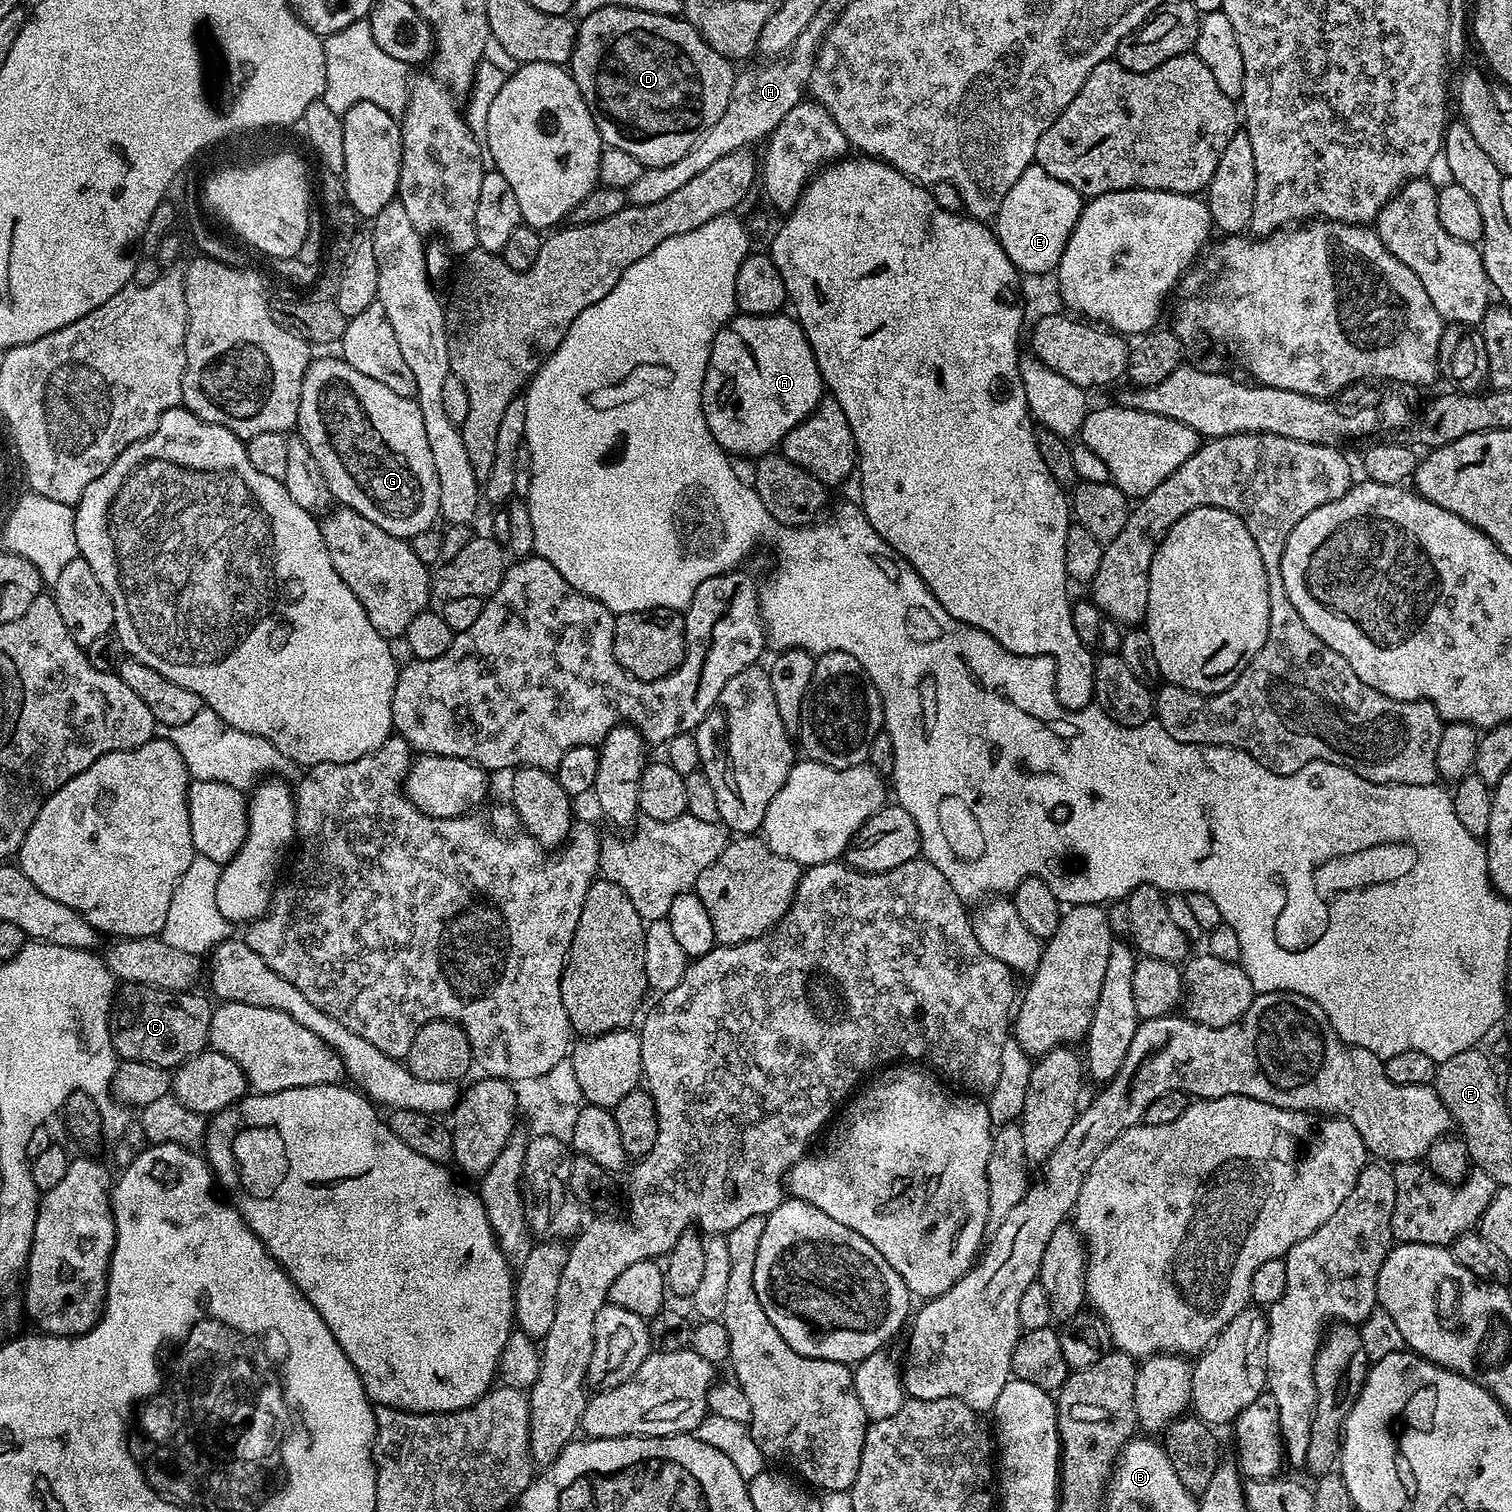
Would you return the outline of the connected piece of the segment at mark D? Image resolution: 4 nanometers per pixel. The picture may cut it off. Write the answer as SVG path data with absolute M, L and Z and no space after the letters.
M606 6L583 17L576 30L570 71L594 118L601 141L607 147L634 154L645 168L665 168L670 162L678 162L722 118L738 72L732 69L733 61L719 56L689 20L663 16L649 9L647 12L646 8Z

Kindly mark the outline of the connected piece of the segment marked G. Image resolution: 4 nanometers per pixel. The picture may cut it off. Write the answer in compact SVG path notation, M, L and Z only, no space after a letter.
M324 356L313 359L308 365L306 374L302 378L302 394L298 406L298 418L296 419L295 431L301 440L306 442L314 462L318 462L318 470L322 470L322 478L328 489L332 491L333 501L339 502L343 507L362 514L362 518L370 518L374 526L382 526L386 534L394 534L401 540L410 541L412 536L422 531L431 529L440 516L440 491L438 490L438 474L434 474L434 457L430 455L430 442L426 442L426 425L422 423L422 410L416 405L415 399L410 396L399 396L390 390L390 386L382 386L382 382L374 382L374 378L366 378L366 374L358 374L344 361L343 358L336 360L332 356Z

